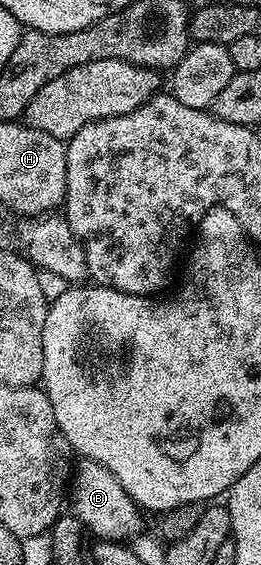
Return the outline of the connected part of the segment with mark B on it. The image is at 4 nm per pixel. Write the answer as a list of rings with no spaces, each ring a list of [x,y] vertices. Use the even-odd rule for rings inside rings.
[[[82,459],[74,471],[69,492],[72,513],[83,524],[84,529],[96,539],[113,543],[124,543],[140,535],[143,531],[143,512],[131,499],[122,484],[106,467],[93,460]]]

